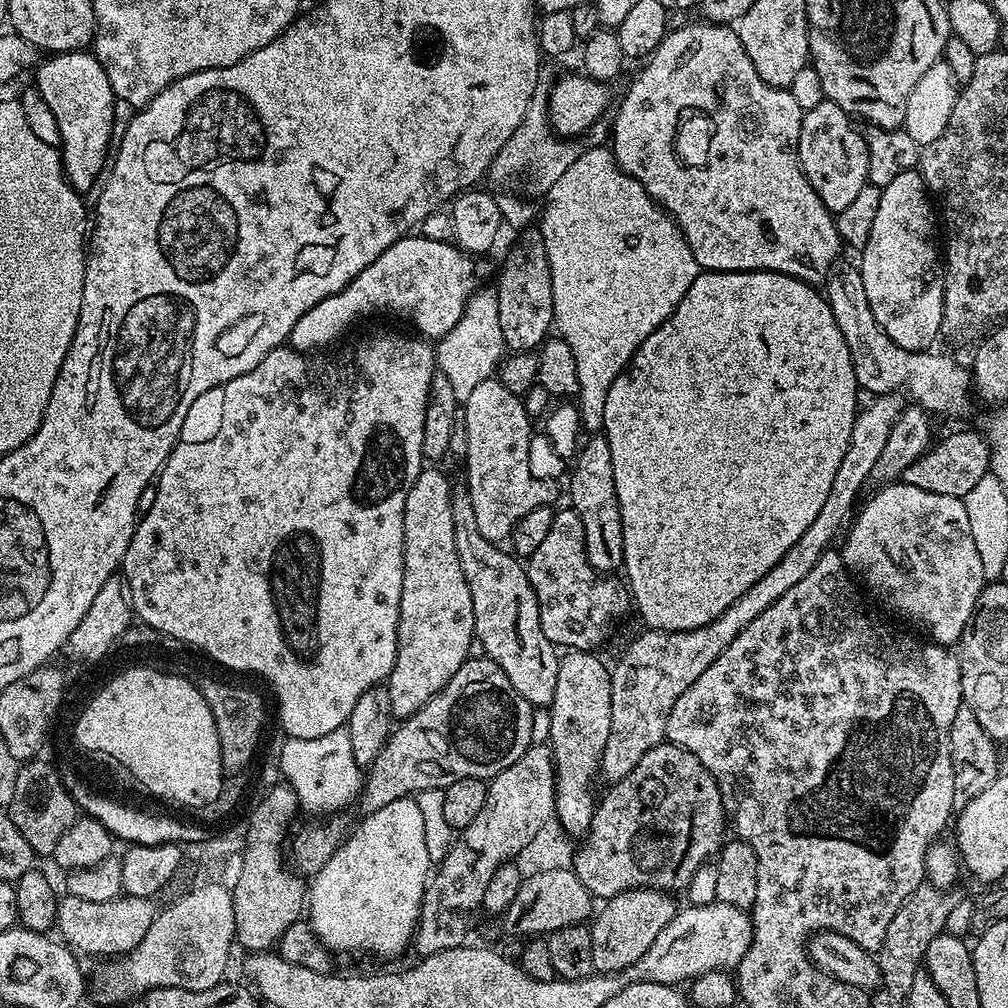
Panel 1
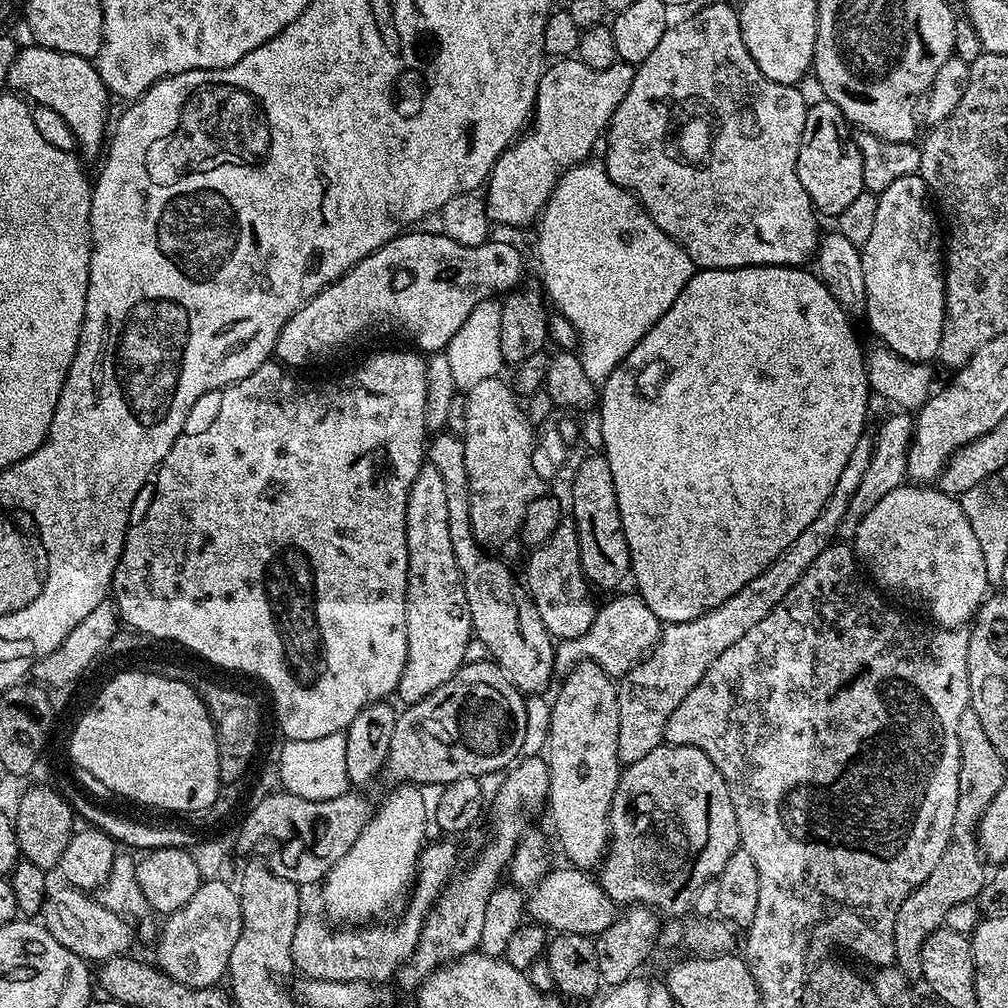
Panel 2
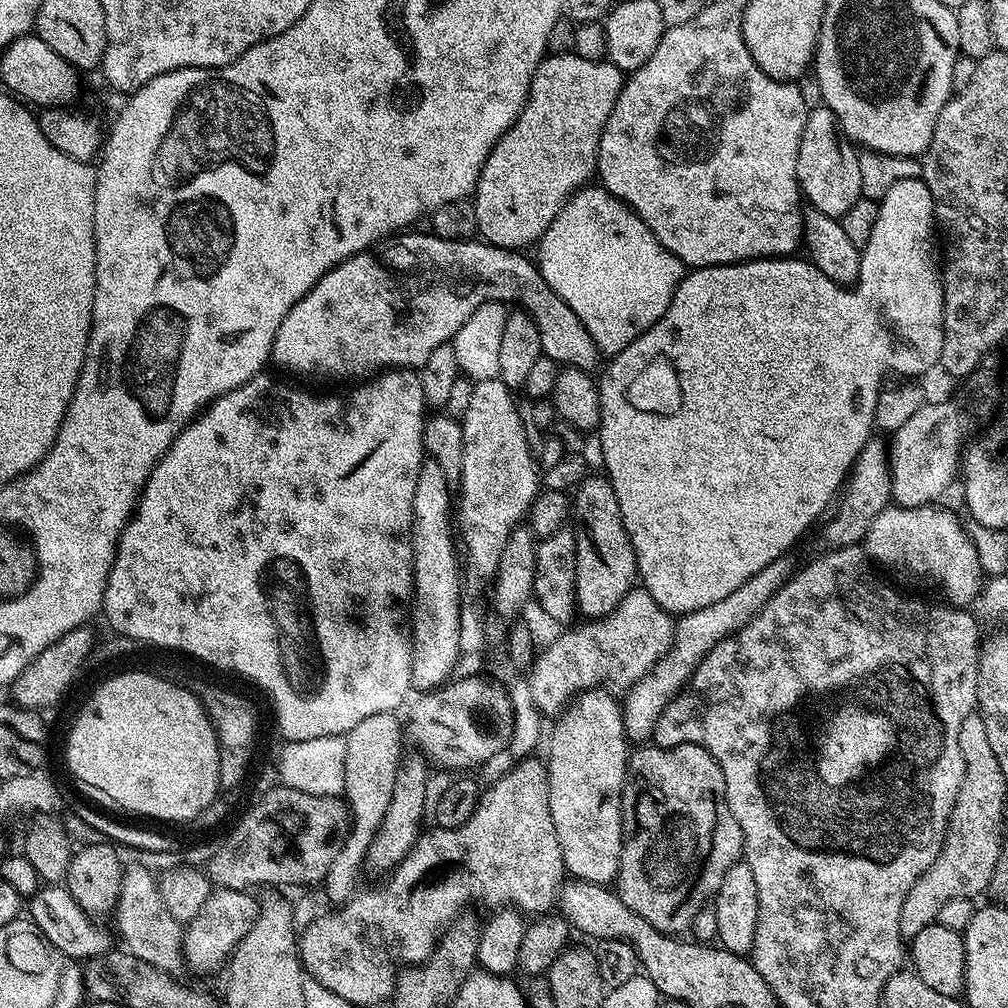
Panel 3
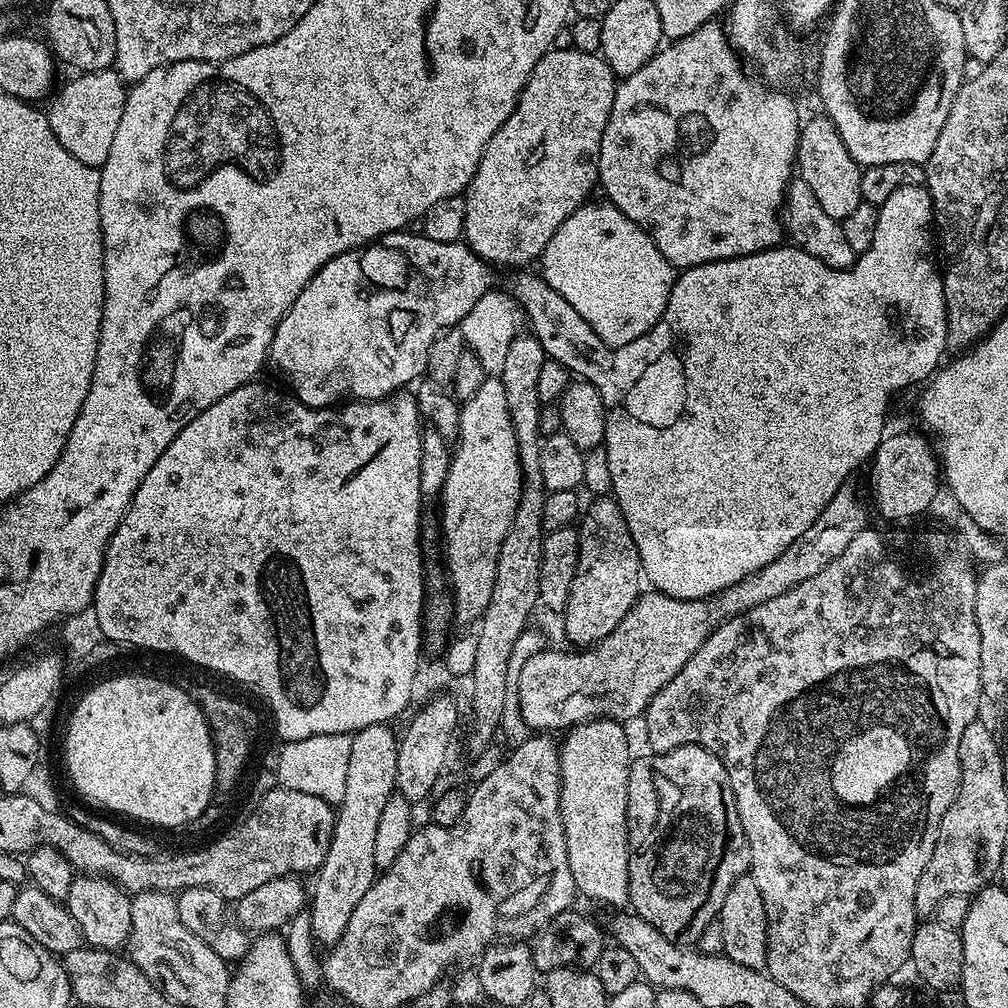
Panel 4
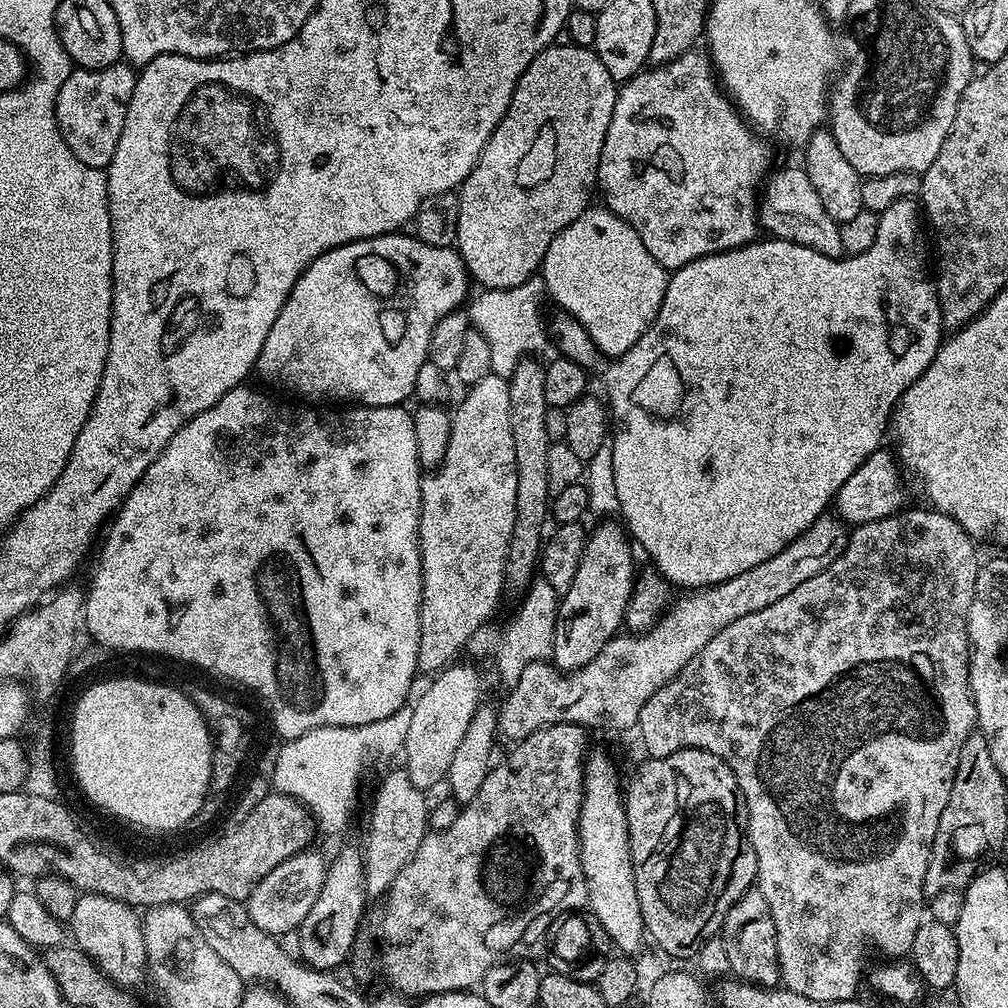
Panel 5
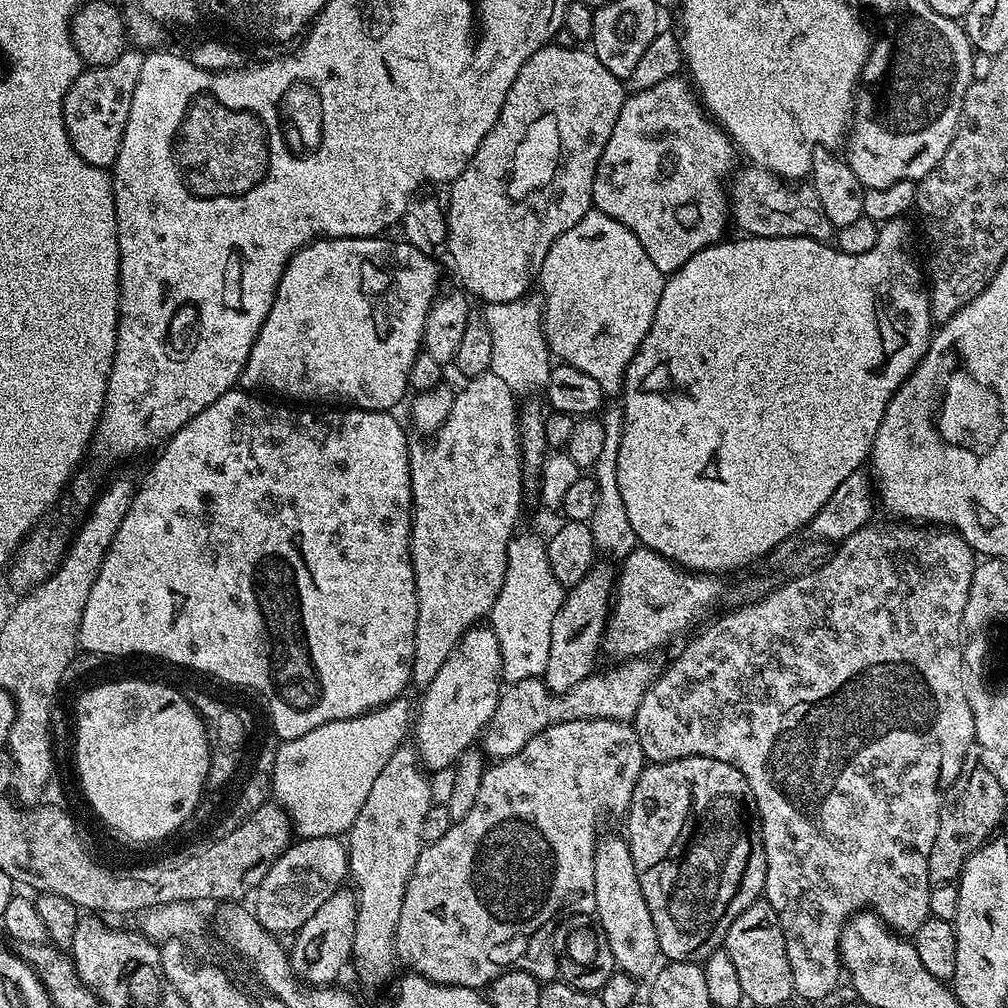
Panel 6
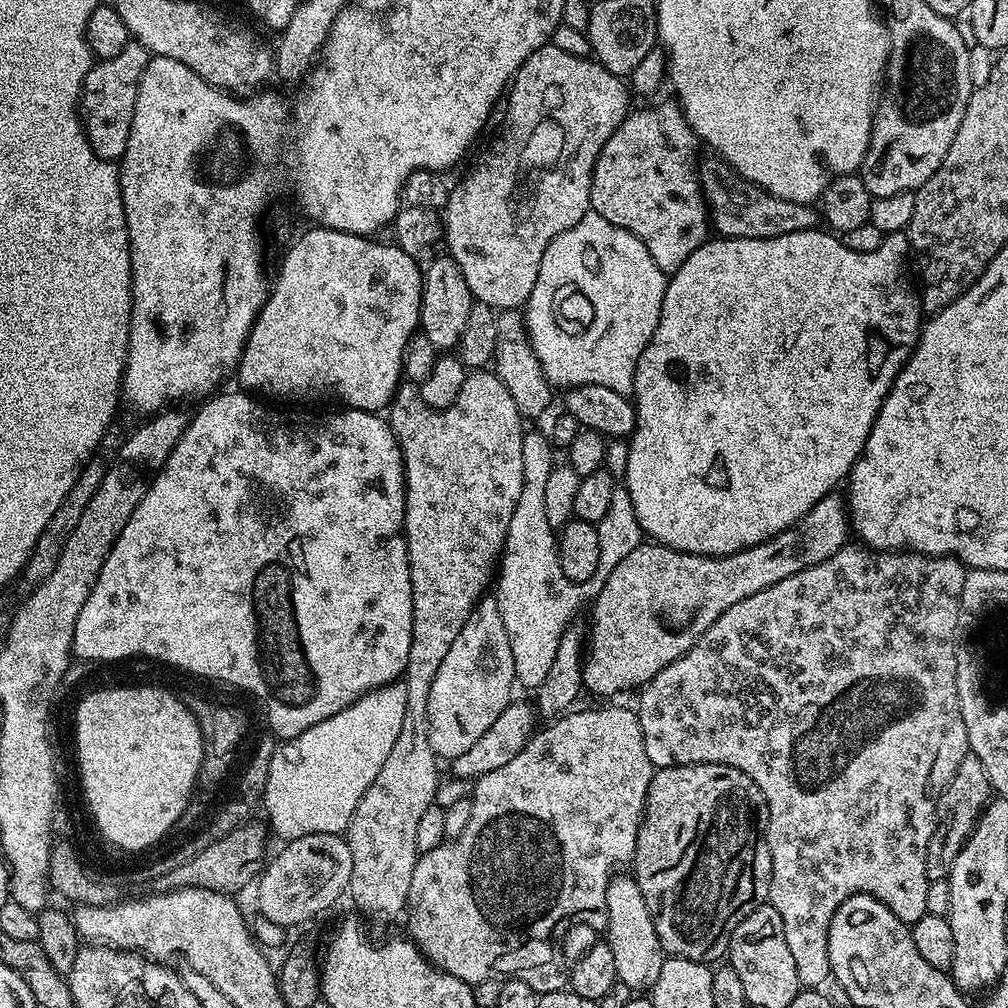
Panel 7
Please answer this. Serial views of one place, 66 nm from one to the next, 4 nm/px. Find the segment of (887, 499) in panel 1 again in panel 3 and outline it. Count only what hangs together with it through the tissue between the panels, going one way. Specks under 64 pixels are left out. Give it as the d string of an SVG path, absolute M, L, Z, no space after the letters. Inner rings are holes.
M939 503L902 508L889 506L870 522L868 533L864 535L862 547L877 565L885 564L888 568L897 568L908 576L917 576L928 584L937 584L945 592L947 603L953 606L971 605L971 600L981 595L982 585L986 577L978 562L978 550L974 550L974 542L969 529L960 525L960 520L948 508L940 508Z

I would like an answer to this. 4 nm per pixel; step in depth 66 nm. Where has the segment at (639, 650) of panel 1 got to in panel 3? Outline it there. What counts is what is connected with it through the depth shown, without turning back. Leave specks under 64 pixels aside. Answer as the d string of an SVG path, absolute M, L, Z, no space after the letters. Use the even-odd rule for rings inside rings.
M785 554L774 558L770 566L762 566L754 578L746 578L734 594L722 598L722 602L714 602L714 606L702 606L702 610L685 612L676 620L676 633L672 639L672 648L661 660L659 660L649 672L647 672L633 688L629 688L622 700L624 709L624 732L629 741L647 741L652 735L654 726L666 710L668 703L681 692L688 679L694 674L694 670L706 658L706 654L718 642L722 642L728 636L733 636L739 628L747 626L759 612L764 609L766 602L778 594L781 586L792 579L791 555Z

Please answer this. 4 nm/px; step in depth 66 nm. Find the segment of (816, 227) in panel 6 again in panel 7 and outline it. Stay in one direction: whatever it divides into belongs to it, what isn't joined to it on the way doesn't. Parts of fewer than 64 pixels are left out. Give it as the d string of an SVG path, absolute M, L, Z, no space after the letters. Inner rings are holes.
M704 164L698 168L700 191L704 194L704 203L710 213L710 224L717 228L721 237L729 240L738 238L778 238L798 230L817 227L818 212L811 204L786 202L782 198L763 192L754 184L733 172L727 164Z

